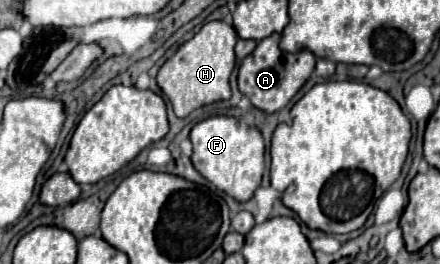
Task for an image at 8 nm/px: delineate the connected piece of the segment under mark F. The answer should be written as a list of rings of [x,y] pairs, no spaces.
[[[226,115],[208,117],[192,127],[190,141],[194,147],[192,163],[202,177],[236,201],[248,201],[254,195],[264,173],[264,141],[256,127]]]

